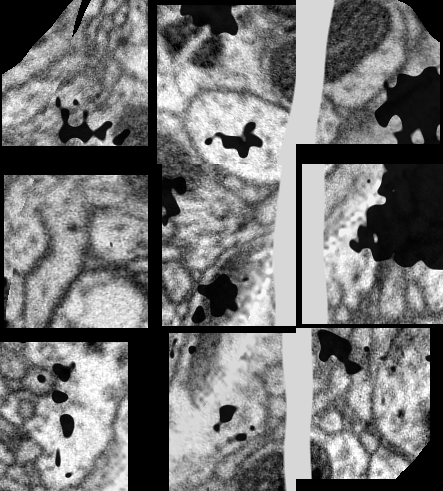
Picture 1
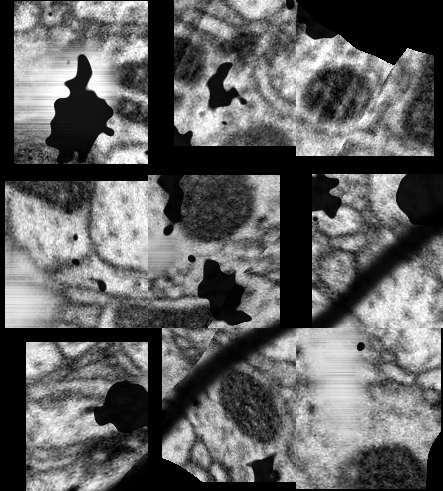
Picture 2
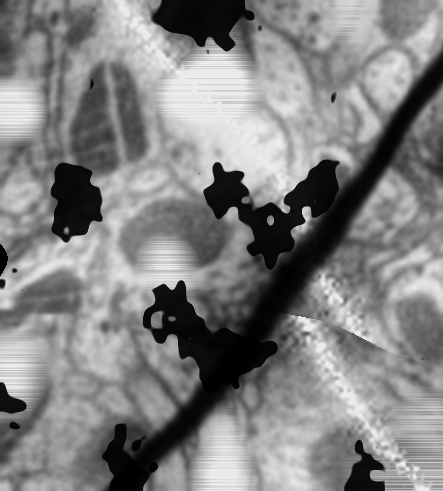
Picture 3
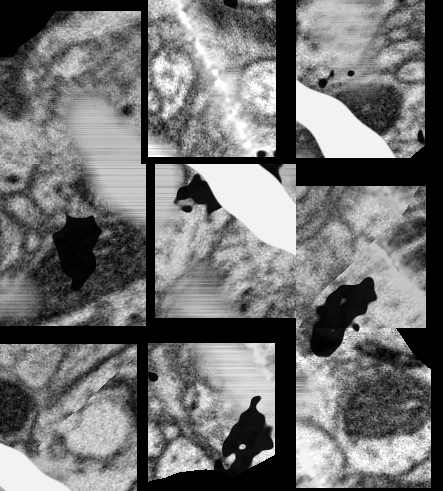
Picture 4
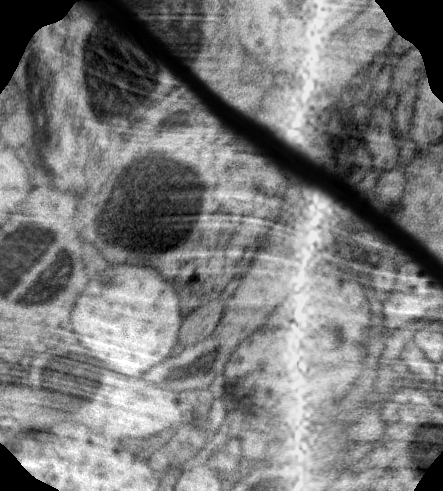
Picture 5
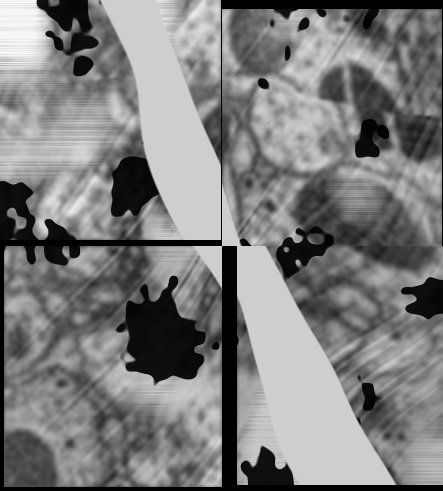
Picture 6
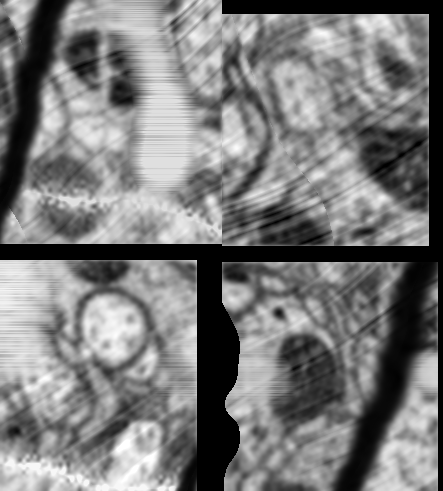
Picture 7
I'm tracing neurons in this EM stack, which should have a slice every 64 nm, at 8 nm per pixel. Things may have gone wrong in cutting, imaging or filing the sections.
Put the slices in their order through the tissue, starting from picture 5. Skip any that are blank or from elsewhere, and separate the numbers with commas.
5, 6, 3, 2, 7, 1, 4

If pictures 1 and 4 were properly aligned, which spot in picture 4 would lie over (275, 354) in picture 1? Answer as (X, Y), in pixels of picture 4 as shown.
(141, 314)

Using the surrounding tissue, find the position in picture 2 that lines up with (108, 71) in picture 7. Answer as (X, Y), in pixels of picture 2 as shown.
(141, 95)

